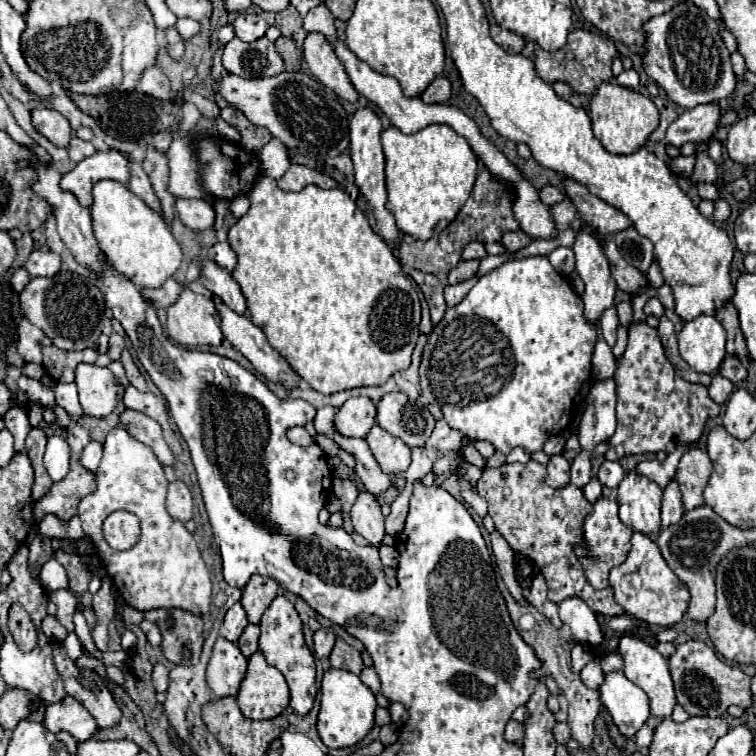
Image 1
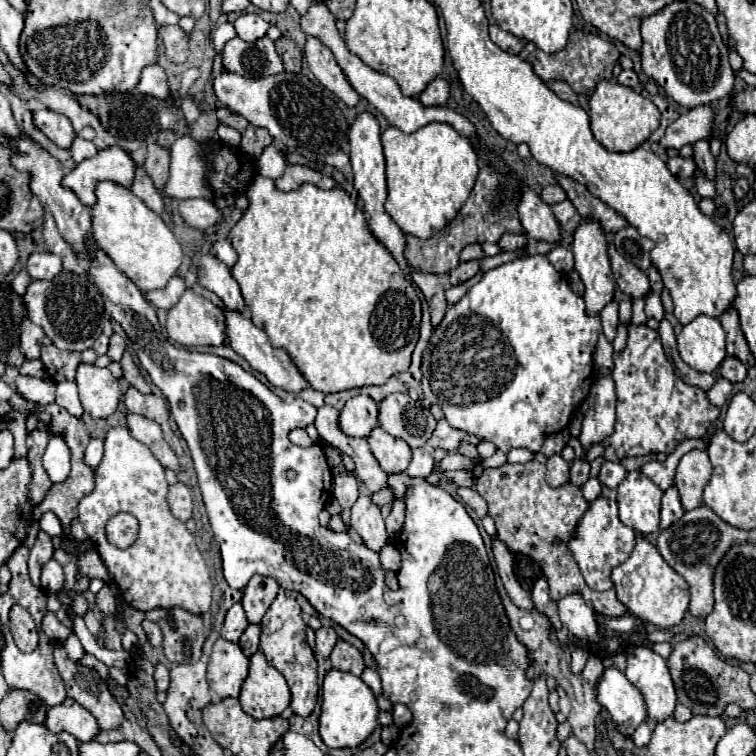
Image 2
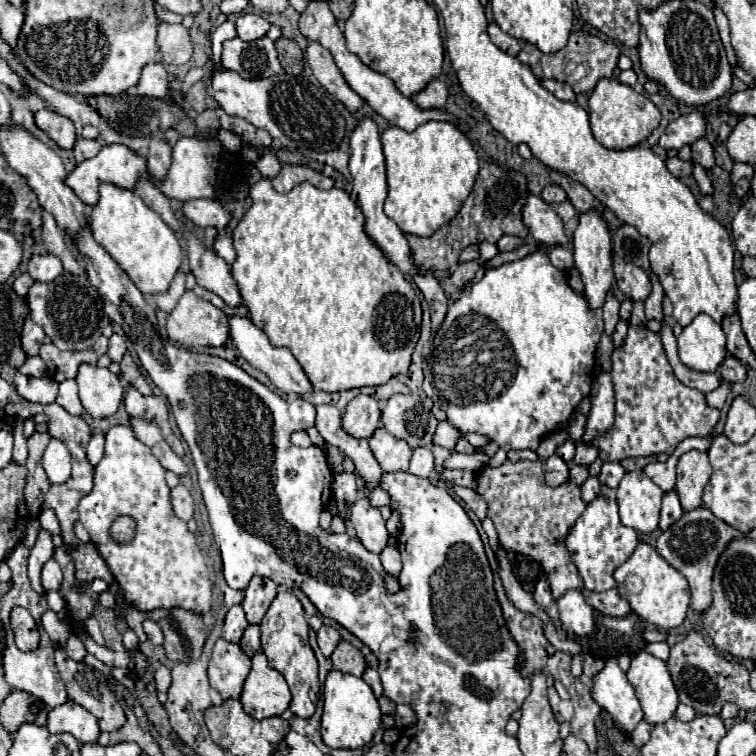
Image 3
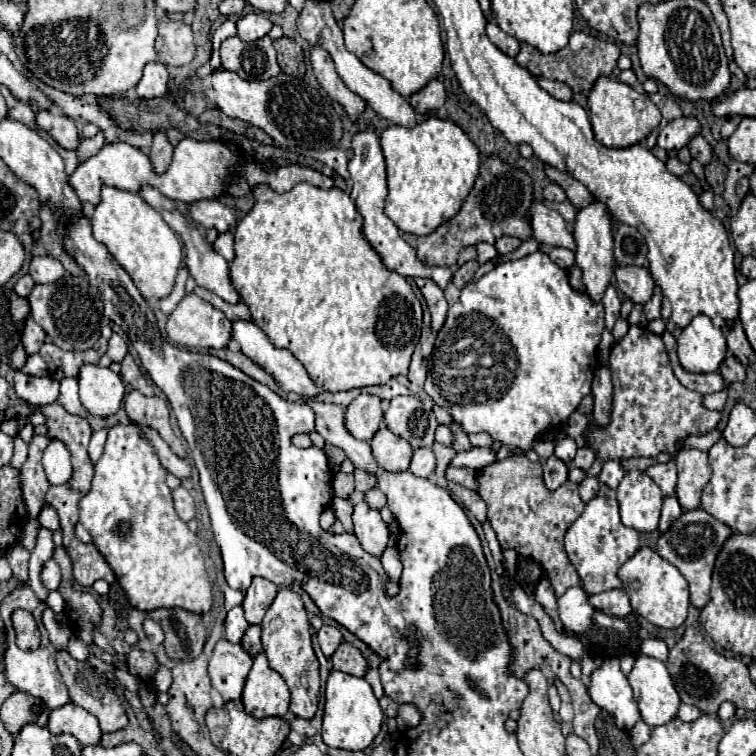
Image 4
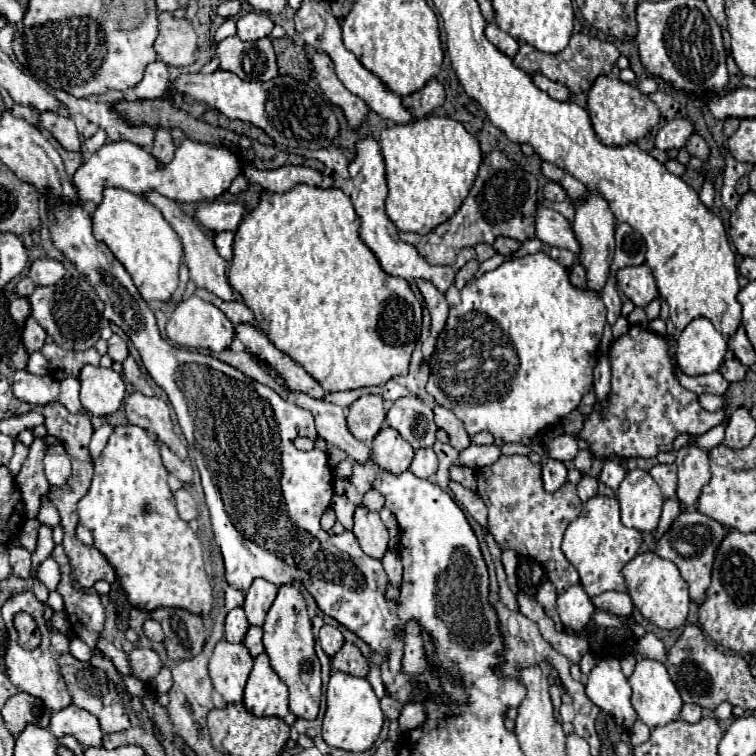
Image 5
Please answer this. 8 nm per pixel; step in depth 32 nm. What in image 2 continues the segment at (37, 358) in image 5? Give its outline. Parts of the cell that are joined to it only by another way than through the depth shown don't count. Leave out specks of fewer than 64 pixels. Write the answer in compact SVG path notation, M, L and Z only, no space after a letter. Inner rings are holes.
M26 360L20 368L20 374L26 374L26 376L34 376L34 378L44 378L46 376L46 370L44 370L44 364L40 360Z

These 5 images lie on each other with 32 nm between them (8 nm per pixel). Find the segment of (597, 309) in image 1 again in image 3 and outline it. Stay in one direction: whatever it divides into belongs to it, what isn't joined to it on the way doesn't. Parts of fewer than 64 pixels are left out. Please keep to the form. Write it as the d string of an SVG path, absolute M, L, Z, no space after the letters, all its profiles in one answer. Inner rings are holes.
M590 210L580 214L578 228L572 236L572 250L574 250L574 260L576 260L576 270L582 276L582 282L586 286L584 296L588 300L588 306L592 310L602 308L604 300L608 298L608 292L612 290L614 284L614 272L612 272L612 236L608 230L608 224L604 218L600 218L598 210Z

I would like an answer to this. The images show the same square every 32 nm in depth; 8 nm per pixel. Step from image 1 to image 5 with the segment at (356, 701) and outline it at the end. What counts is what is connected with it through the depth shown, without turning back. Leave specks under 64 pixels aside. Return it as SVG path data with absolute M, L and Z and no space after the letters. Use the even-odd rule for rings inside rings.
M332 672L326 690L326 714L324 714L324 728L322 728L324 742L328 746L342 748L342 750L364 752L378 738L382 724L384 724L384 712L380 710L380 700L372 692L368 680L348 676L344 672Z

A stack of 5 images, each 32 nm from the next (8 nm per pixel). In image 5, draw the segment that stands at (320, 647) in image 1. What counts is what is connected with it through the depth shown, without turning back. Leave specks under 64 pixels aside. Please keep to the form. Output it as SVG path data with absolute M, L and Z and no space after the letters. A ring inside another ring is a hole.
M322 626L320 632L318 632L318 640L320 640L322 650L324 650L326 656L334 656L344 644L342 632L338 628L334 628L334 626Z

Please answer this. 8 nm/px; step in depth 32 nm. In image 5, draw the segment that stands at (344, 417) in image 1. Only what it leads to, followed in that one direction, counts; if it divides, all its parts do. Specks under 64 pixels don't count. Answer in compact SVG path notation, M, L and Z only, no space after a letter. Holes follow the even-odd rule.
M360 396L356 402L352 402L350 412L346 416L348 430L354 438L362 442L372 442L372 438L378 434L386 418L386 408L382 396Z

